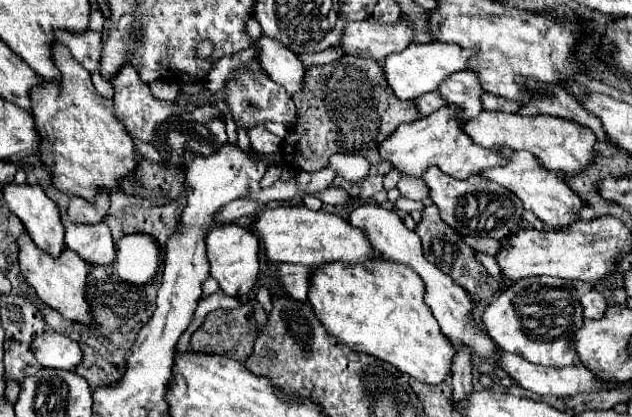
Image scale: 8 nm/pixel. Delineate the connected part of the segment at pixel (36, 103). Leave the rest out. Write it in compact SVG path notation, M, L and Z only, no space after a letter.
M55 43L53 55L63 75L61 85L53 81L41 81L41 85L31 91L31 113L43 139L39 159L55 173L53 185L59 191L95 203L97 195L103 191L123 191L123 179L135 175L139 159L137 149L125 125L115 117L115 101L97 93L91 83L91 73L73 59L63 43Z

